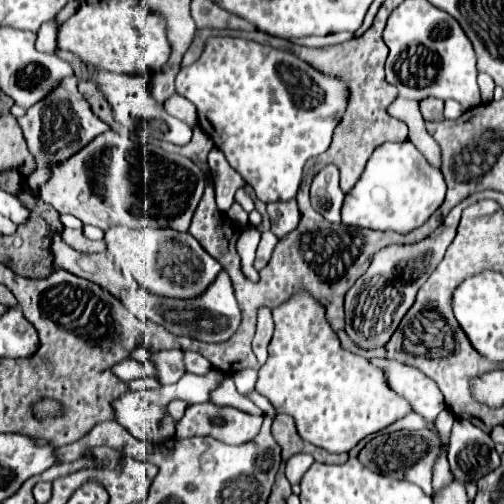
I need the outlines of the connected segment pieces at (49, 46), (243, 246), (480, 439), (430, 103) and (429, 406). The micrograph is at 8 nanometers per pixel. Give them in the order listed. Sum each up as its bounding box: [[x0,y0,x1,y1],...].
[[36,26,58,54],[238,228,260,280],[448,418,500,482],[420,98,444,120],[368,358,446,424]]

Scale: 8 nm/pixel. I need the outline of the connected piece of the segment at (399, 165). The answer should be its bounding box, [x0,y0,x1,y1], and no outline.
[342,140,446,234]

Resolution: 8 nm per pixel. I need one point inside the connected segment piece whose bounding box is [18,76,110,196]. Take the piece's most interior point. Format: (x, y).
(55, 128)

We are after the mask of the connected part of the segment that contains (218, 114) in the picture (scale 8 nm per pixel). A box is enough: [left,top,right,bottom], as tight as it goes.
[176,36,348,204]

